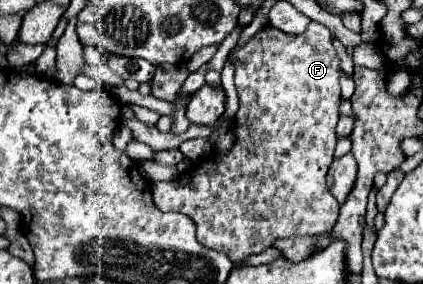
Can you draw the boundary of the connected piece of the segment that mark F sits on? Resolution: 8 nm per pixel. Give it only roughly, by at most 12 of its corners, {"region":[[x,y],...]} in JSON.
{"region":[[330,30],[238,46],[234,148],[150,188],[236,266],[318,236],[340,118]]}

